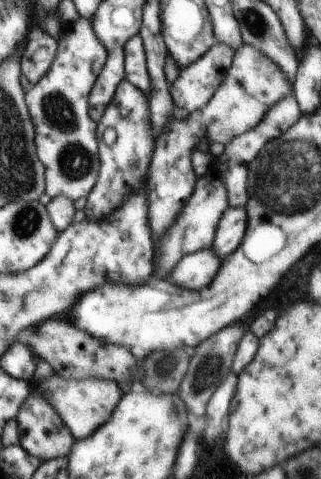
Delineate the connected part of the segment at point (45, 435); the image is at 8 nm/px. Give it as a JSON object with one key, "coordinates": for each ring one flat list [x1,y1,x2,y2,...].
{"coordinates":[[31,390,29,397,21,405,16,420,20,446,27,453,42,459,43,462,51,458,69,455,75,439,71,435,71,431,67,429,67,425,63,423,63,419,59,417,59,413,56,413,55,409,47,403,45,397,41,397]]}

